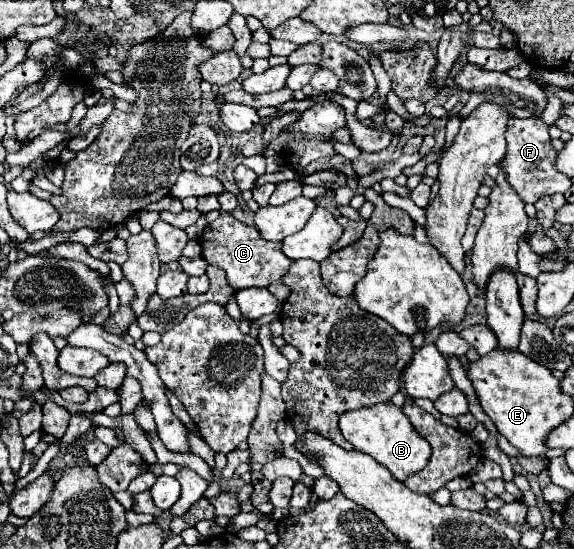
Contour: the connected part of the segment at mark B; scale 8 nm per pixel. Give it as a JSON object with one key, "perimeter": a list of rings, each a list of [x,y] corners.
{"perimeter":[[[380,402],[370,408],[344,412],[340,416],[340,432],[350,444],[354,444],[356,450],[370,454],[400,482],[404,482],[408,474],[420,472],[430,458],[430,444],[412,428],[402,408],[394,406],[392,402]]]}

